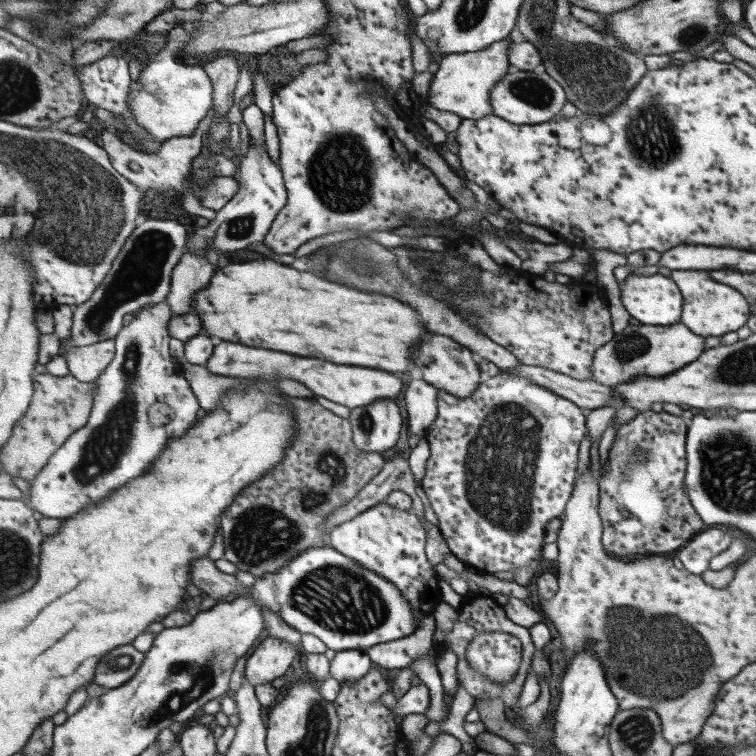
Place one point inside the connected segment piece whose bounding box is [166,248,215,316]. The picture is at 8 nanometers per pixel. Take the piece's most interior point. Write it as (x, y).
(193, 274)

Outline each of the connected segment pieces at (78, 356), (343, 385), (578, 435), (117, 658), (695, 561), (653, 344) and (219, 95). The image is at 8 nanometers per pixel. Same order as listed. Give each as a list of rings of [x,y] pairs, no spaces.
[[[116,339],[89,346],[75,346],[66,352],[66,363],[72,376],[80,382],[95,383],[106,372],[116,356]]]
[[[221,342],[215,348],[215,354],[207,362],[206,368],[215,375],[229,376],[230,378],[253,378],[253,376],[275,376],[281,374],[285,378],[299,380],[309,386],[314,396],[342,404],[351,411],[357,407],[367,406],[377,400],[395,400],[401,390],[405,388],[405,382],[397,378],[395,374],[383,374],[383,370],[375,368],[359,368],[359,366],[345,366],[345,364],[333,364],[325,360],[315,358],[301,358],[291,356],[285,352],[273,352],[265,348],[251,348],[243,344],[233,342]]]
[[[501,373],[496,377],[484,379],[478,392],[475,392],[472,398],[459,399],[457,396],[453,396],[453,394],[441,389],[437,399],[439,399],[439,417],[425,436],[430,444],[430,457],[426,476],[421,487],[438,519],[438,527],[452,549],[451,553],[458,560],[472,568],[489,572],[491,575],[497,574],[497,572],[515,572],[514,580],[517,584],[531,586],[531,581],[537,578],[535,576],[537,576],[539,564],[543,562],[541,548],[543,548],[547,524],[553,518],[559,518],[561,515],[566,514],[567,503],[570,502],[570,498],[574,493],[578,476],[580,450],[583,439],[586,438],[588,432],[583,410],[575,402],[561,397],[550,389],[534,384],[532,380],[525,380],[519,375]]]
[[[127,645],[115,648],[103,662],[99,662],[93,682],[107,687],[109,690],[129,683],[139,672],[146,659],[146,653],[139,652],[135,646]]]
[[[705,527],[675,550],[676,557],[687,572],[698,575],[708,568],[709,559],[727,549],[733,539],[731,528]]]
[[[680,320],[669,326],[629,324],[621,332],[615,333],[614,338],[595,354],[592,381],[615,387],[638,376],[671,375],[702,354],[704,340],[705,337],[697,336],[689,328],[685,328]]]
[[[227,54],[204,62],[203,67],[206,68],[206,73],[214,82],[215,120],[225,118],[235,104],[233,94],[235,94],[237,80],[239,80],[239,62],[237,58]]]

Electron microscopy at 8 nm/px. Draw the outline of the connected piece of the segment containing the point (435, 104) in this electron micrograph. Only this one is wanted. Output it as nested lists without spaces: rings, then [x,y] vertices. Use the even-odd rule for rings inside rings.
[[[510,37],[479,52],[453,53],[440,61],[440,68],[430,81],[426,105],[437,110],[459,114],[463,119],[479,120],[495,114],[491,94],[503,76],[513,71],[510,58]]]

